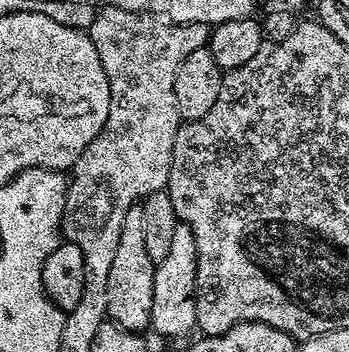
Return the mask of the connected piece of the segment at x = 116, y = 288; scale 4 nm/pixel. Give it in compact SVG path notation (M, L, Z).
M135 206L127 210L127 218L123 218L123 230L119 234L119 247L115 250L115 258L111 262L111 274L107 274L107 310L108 319L129 332L144 333L150 327L151 302L155 290L155 265L151 254L147 254L145 244L145 219L143 210Z

